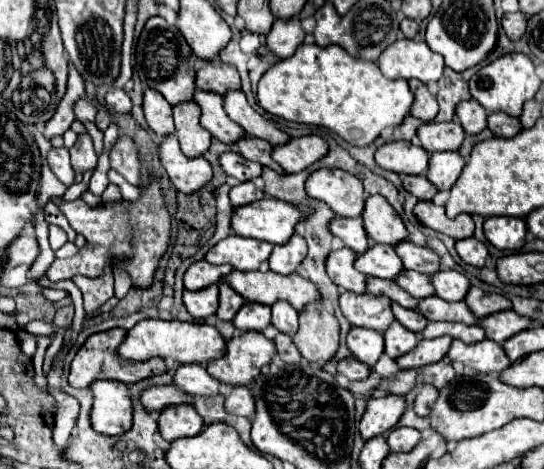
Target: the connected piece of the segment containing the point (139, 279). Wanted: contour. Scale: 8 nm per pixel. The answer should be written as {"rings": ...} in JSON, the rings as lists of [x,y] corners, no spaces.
{"rings":[[[154,182],[148,188],[142,188],[140,200],[136,202],[118,202],[118,204],[100,204],[96,208],[90,208],[84,200],[72,200],[66,202],[62,196],[52,198],[60,212],[68,218],[70,226],[86,236],[86,250],[80,250],[74,258],[56,258],[46,272],[50,282],[60,282],[66,278],[74,278],[76,274],[82,276],[100,276],[102,268],[106,264],[106,258],[112,256],[112,260],[124,262],[128,258],[128,274],[132,276],[134,286],[150,286],[152,274],[158,266],[158,260],[162,258],[168,238],[170,238],[170,216],[164,208],[164,200],[160,194],[160,186]]]}

